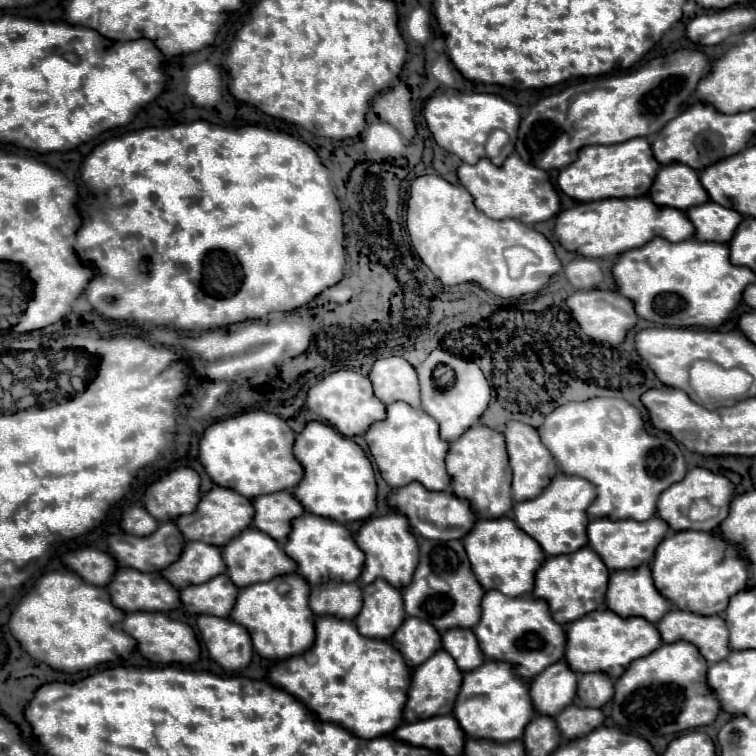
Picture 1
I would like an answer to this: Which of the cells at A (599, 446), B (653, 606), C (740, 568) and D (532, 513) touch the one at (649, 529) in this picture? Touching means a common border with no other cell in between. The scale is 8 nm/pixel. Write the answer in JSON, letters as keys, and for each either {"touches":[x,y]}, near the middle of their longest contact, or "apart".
{"A":{"touches":[622,519]},"B":{"touches":[631,568]},"C":{"touches":[656,547]},"D":{"touches":[586,533]}}

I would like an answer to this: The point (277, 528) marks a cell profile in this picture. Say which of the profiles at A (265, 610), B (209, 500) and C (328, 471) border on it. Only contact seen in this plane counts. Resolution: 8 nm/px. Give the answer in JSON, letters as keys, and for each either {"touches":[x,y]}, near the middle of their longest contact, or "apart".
{"A":"apart","B":{"touches":[253,512]},"C":{"touches":[297,500]}}

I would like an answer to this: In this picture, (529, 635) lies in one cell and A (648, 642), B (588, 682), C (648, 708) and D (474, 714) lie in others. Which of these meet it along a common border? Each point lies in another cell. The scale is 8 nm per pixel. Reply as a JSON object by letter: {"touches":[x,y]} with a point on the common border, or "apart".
{"A":{"touches":[565,641]},"B":"apart","C":"apart","D":{"touches":[512,668]}}

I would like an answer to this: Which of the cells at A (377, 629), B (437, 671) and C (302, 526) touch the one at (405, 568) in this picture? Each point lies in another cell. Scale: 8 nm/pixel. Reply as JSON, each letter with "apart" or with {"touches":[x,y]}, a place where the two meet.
{"A":{"touches":[386,581]},"B":"apart","C":{"touches":[362,551]}}

